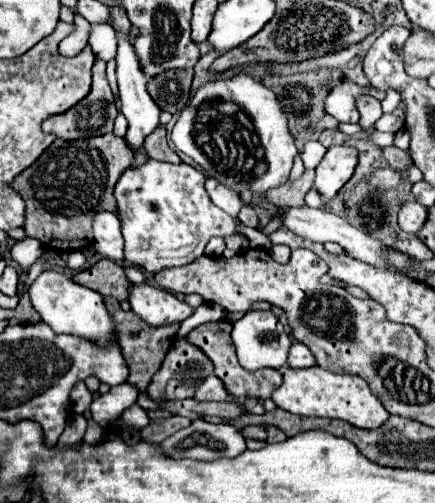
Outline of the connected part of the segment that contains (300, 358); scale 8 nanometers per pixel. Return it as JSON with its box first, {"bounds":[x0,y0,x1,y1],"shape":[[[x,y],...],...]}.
{"bounds":[288,341,316,367],"shape":[[[292,341],[288,353],[288,367],[312,367],[312,365],[316,365],[316,361],[314,355],[308,351],[308,347],[298,341]]]}

